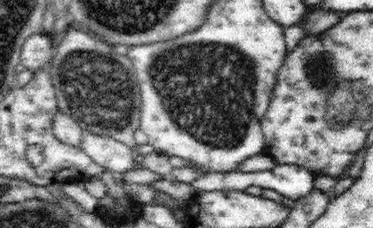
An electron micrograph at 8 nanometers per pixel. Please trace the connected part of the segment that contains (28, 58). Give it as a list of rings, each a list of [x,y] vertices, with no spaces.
[[[42,31],[34,33],[21,47],[20,64],[35,73],[47,61],[52,61],[55,44],[47,33]]]

